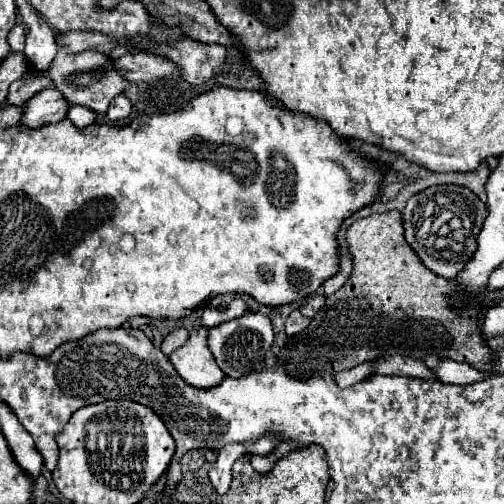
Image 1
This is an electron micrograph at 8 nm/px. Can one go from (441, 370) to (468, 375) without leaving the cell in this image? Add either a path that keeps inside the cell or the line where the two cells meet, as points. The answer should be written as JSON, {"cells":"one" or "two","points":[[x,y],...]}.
{"cells":"one","points":[[455,373]]}

